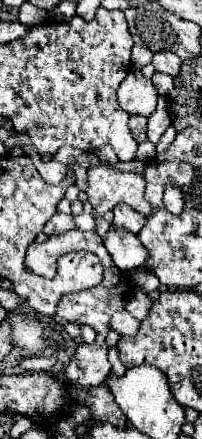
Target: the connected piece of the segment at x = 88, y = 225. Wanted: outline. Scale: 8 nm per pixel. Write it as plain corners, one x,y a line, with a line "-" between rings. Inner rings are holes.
88,200
84,202
84,209
80,216
73,216
75,226
81,231
95,230
93,208

